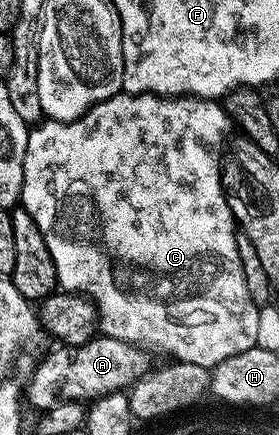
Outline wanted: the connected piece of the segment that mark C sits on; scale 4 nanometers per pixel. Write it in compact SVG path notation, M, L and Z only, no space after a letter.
M119 94L94 104L78 120L43 119L29 129L20 197L21 207L32 214L32 222L40 226L40 234L44 234L44 242L48 242L48 254L52 254L58 275L58 288L68 292L81 292L93 300L98 308L101 335L120 339L150 352L163 352L166 358L173 358L177 362L192 362L208 370L224 362L224 358L232 358L232 354L244 354L244 350L256 347L260 330L260 306L248 294L236 246L236 221L226 201L226 191L222 189L222 153L228 139L226 124L228 125L226 110L218 100L200 100L196 96L167 98L129 94Z

